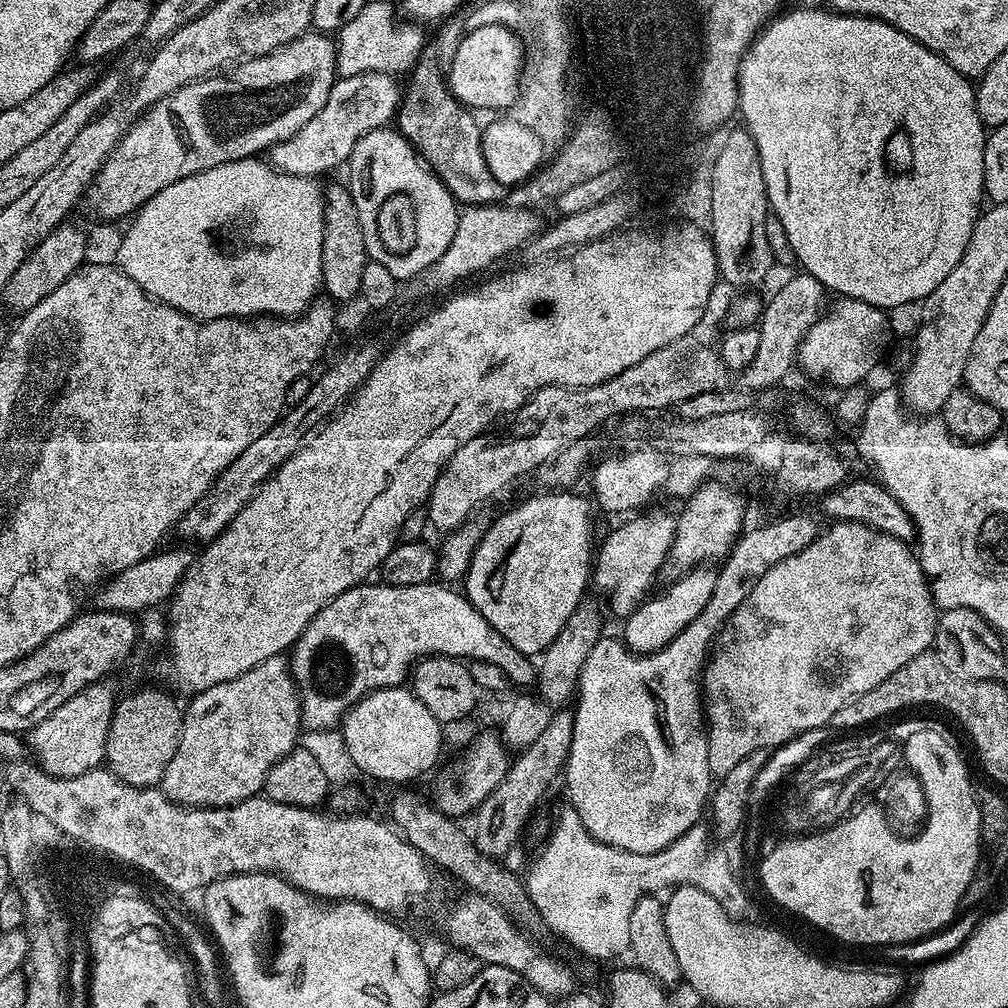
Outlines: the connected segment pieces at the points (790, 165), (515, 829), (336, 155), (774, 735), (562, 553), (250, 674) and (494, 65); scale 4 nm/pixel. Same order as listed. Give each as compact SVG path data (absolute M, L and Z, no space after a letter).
M796 8L793 12L781 11L779 15L768 21L757 36L756 41L752 43L744 60L740 64L740 74L738 77L738 87L740 89L740 103L738 105L739 115L744 115L742 120L743 127L751 132L754 142L760 151L760 161L762 162L762 174L766 182L766 194L768 195L768 207L771 215L777 216L786 230L786 238L790 238L790 246L796 255L796 264L799 265L807 275L813 276L815 280L829 293L837 292L835 295L840 298L850 300L861 300L875 308L891 310L891 308L900 308L903 304L908 304L911 300L923 302L927 296L946 279L946 274L962 262L962 254L966 254L966 246L970 242L970 234L976 225L976 217L982 211L984 195L984 142L986 139L986 127L980 120L979 112L976 109L976 89L973 81L969 77L963 76L954 66L950 66L939 56L930 51L926 46L922 46L914 38L907 36L902 30L898 30L892 24L886 24L883 20L873 20L871 16L846 16L835 10L825 10L820 8Z
M558 710L550 718L550 722L546 726L546 730L542 730L542 734L538 734L538 738L534 738L534 742L530 747L523 749L519 753L520 756L511 761L508 765L508 773L502 778L502 782L490 795L485 798L480 807L474 813L476 819L476 832L471 833L471 839L476 845L477 851L483 856L489 858L504 858L508 851L516 844L516 839L524 830L524 826L528 822L528 818L532 814L536 803L544 796L544 791L551 786L552 783L557 783L558 777L564 771L564 763L568 760L568 751L570 750L570 742L572 741L572 731L574 730L575 711Z
M367 72L354 76L340 76L318 114L302 126L288 140L267 149L266 160L278 172L291 176L320 178L331 168L347 165L354 146L370 130L378 130L393 123L400 106L402 84L391 72Z
M842 520L831 523L828 527L830 528L825 532L823 529L817 535L814 542L810 542L810 546L770 566L770 570L766 570L762 578L758 578L758 586L754 586L754 590L746 594L746 602L742 602L742 606L738 606L738 610L730 614L730 618L712 642L702 673L702 711L706 717L708 761L713 777L719 778L730 774L730 770L734 770L734 766L754 750L763 748L775 750L802 732L831 725L834 714L843 704L866 694L866 690L874 690L874 686L886 682L886 678L890 678L894 670L902 670L902 666L906 666L910 658L918 658L918 654L927 652L933 647L936 639L938 609L932 600L932 591L928 585L928 579L924 577L919 555L913 549L911 552L905 541L874 530L865 524Z
M544 490L541 496L532 496L529 500L514 505L509 512L502 513L492 525L487 525L484 528L484 537L481 538L474 550L468 573L464 575L462 581L462 591L468 597L470 603L478 610L478 614L482 614L482 618L486 618L486 622L490 622L490 626L494 626L494 630L498 630L498 634L502 634L502 638L506 638L506 642L510 642L510 646L514 646L514 650L522 650L522 654L533 658L539 657L548 649L550 642L554 642L554 638L558 638L558 634L566 626L570 614L574 612L585 597L583 596L584 587L589 587L590 584L590 569L594 564L592 520L588 517L587 502L582 497L575 496L576 494L572 490Z
M283 655L266 658L258 666L246 670L230 682L218 682L206 690L195 693L186 704L184 725L180 731L178 750L170 758L159 789L176 804L189 808L226 808L243 800L251 800L264 787L267 772L284 755L297 747L302 733L300 723L300 693L292 680L289 661Z
M502 25L476 26L465 31L446 81L448 91L465 108L496 110L507 106L508 84L515 82L516 71L520 68L520 48L508 34L509 29Z

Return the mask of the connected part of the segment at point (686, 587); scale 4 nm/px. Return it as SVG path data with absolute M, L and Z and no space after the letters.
M712 566L692 568L677 575L677 580L665 592L657 591L649 595L635 611L623 617L622 639L625 646L637 656L649 656L650 653L662 650L667 644L674 642L674 638L678 638L678 634L682 634L682 630L686 630L686 626L690 626L690 622L694 622L694 618L698 618L702 610L706 610L706 602L710 602L710 594L714 594L716 574L717 569Z

